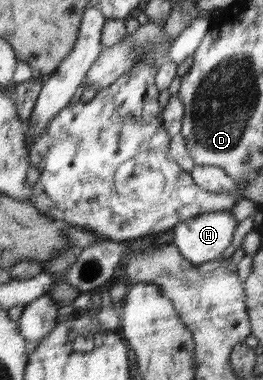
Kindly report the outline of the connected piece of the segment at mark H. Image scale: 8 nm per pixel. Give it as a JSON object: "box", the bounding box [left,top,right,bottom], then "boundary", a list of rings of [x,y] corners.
{"box":[173,209,238,266],"boundary":[[[228,209],[206,212],[178,223],[173,232],[173,244],[178,247],[178,251],[180,251],[183,258],[198,266],[222,258],[224,250],[232,244],[236,226],[238,226],[238,221],[234,219],[234,213],[228,211]]]}

